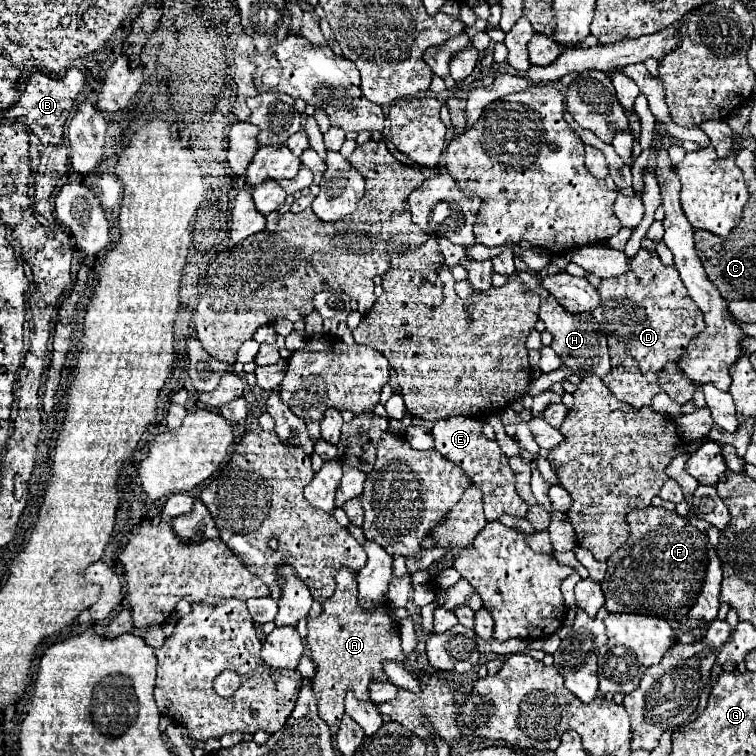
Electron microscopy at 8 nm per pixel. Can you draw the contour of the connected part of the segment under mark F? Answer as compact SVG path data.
M645 507L645 509L633 509L627 515L627 523L631 527L631 535L623 547L619 547L609 559L607 559L607 575L601 583L605 593L605 607L611 613L641 613L641 615L653 615L661 617L665 621L681 621L687 617L689 609L695 605L703 581L705 571L709 565L707 557L707 541L705 533L697 527L691 527L687 517L677 515L675 511L667 511L663 507Z

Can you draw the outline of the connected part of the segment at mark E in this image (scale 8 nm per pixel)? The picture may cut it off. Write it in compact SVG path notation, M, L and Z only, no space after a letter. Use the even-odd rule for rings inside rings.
M447 417L433 425L431 429L435 437L435 449L449 461L457 463L467 471L467 477L471 477L473 485L481 487L483 491L483 507L487 521L497 521L501 515L513 515L513 517L525 517L527 503L517 495L515 491L515 475L509 467L509 459L501 453L497 441L489 441L483 435L483 427L477 419L471 417Z

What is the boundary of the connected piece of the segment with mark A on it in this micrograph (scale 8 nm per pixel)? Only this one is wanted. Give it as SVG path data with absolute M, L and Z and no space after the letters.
M341 569L335 575L337 589L335 593L323 603L323 613L315 619L309 619L309 633L307 633L307 649L309 657L315 663L315 677L313 677L313 691L319 703L319 715L331 731L335 733L339 727L339 719L343 717L343 699L345 691L355 691L355 697L369 699L369 683L371 679L387 681L383 673L383 663L393 659L397 663L403 661L403 649L399 639L399 625L383 611L363 611L357 607L357 573L351 569Z

